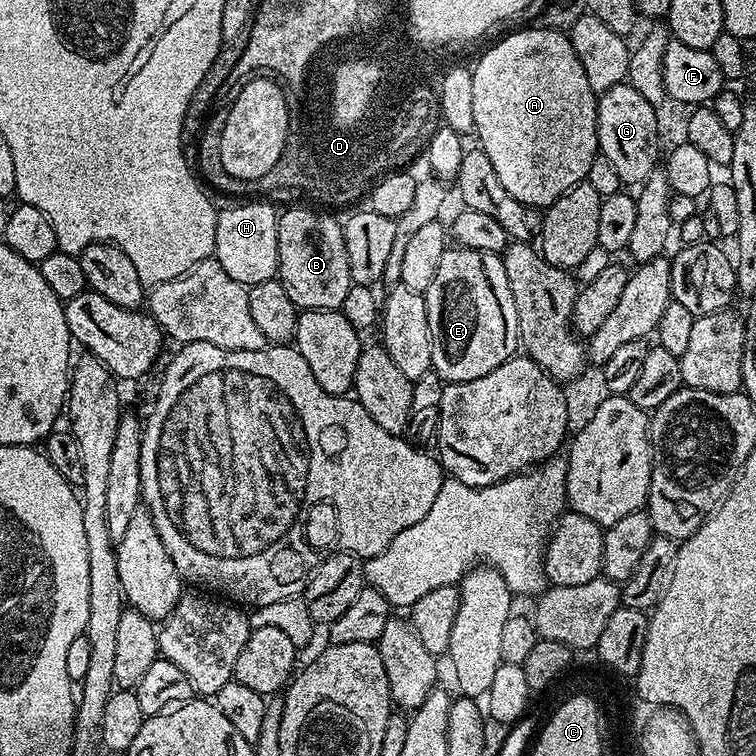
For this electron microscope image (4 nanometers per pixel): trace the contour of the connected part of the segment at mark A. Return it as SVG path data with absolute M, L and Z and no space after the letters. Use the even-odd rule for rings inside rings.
M524 26L521 32L512 32L504 36L493 48L488 48L480 56L480 61L472 68L474 78L474 136L477 136L479 147L483 148L486 158L494 165L494 174L498 174L498 182L510 190L510 194L519 204L530 208L547 210L562 194L566 194L578 183L587 181L590 162L598 155L596 143L596 102L597 93L592 91L586 78L586 70L582 70L582 62L574 54L574 46L564 32L555 32L553 28L543 26Z

